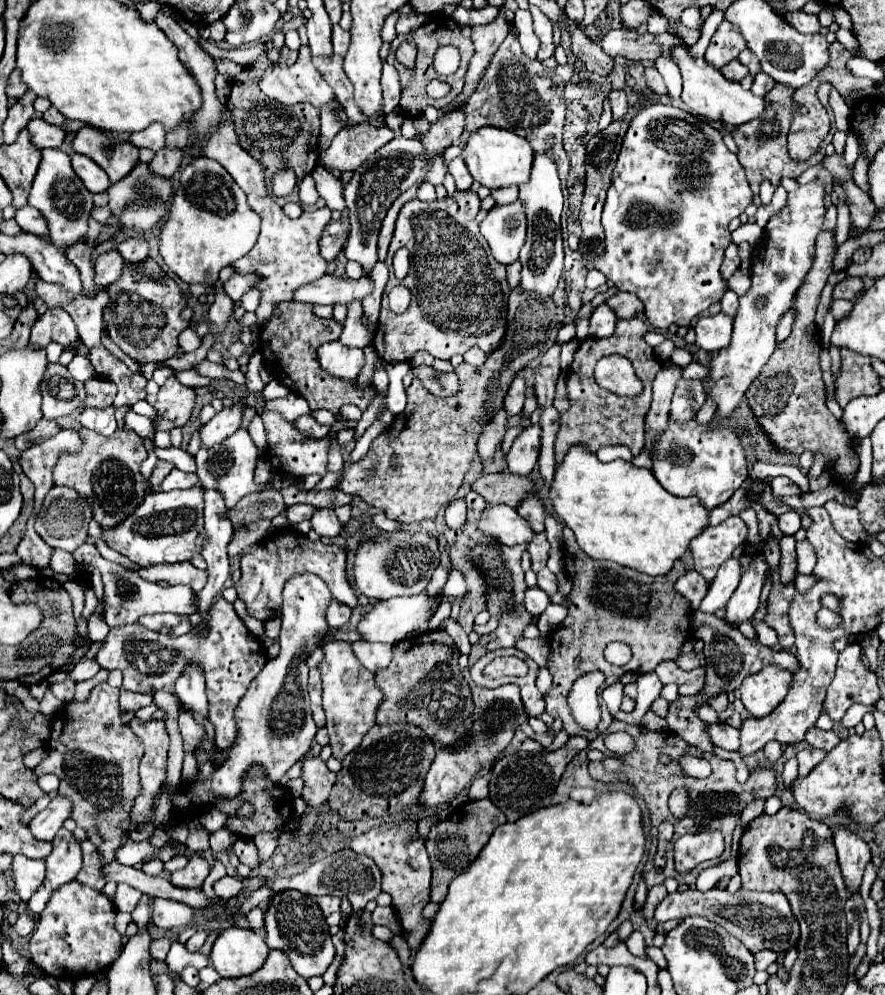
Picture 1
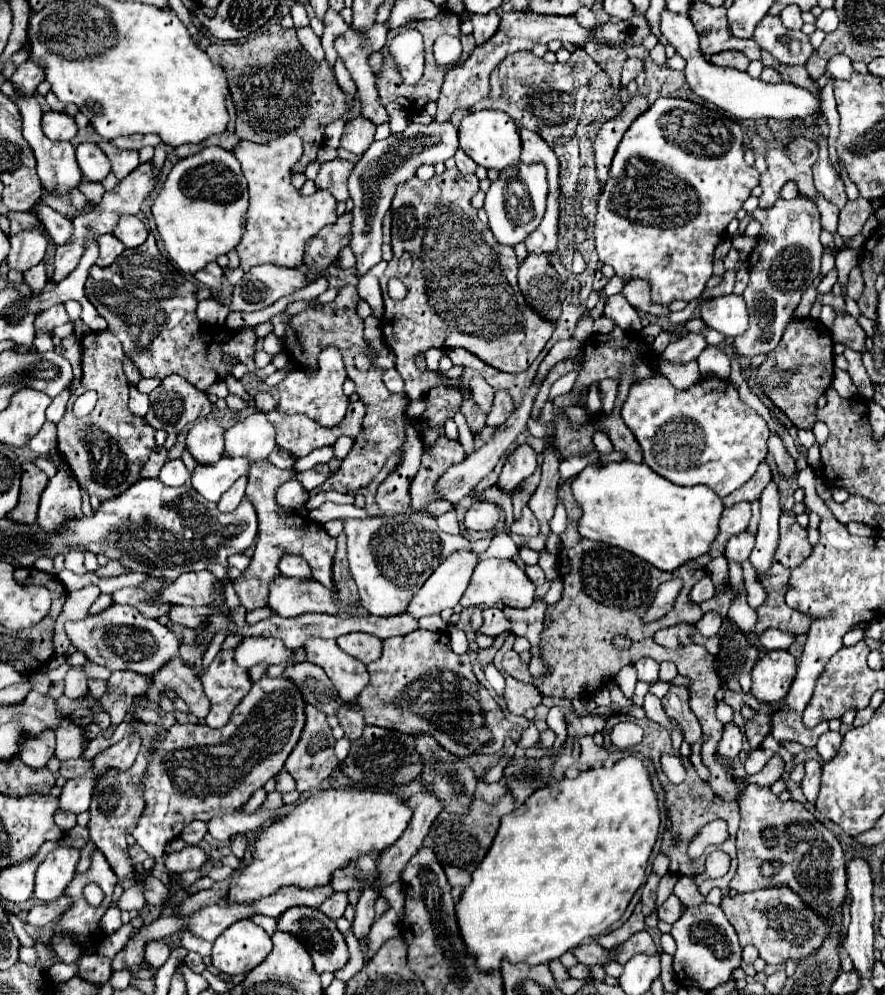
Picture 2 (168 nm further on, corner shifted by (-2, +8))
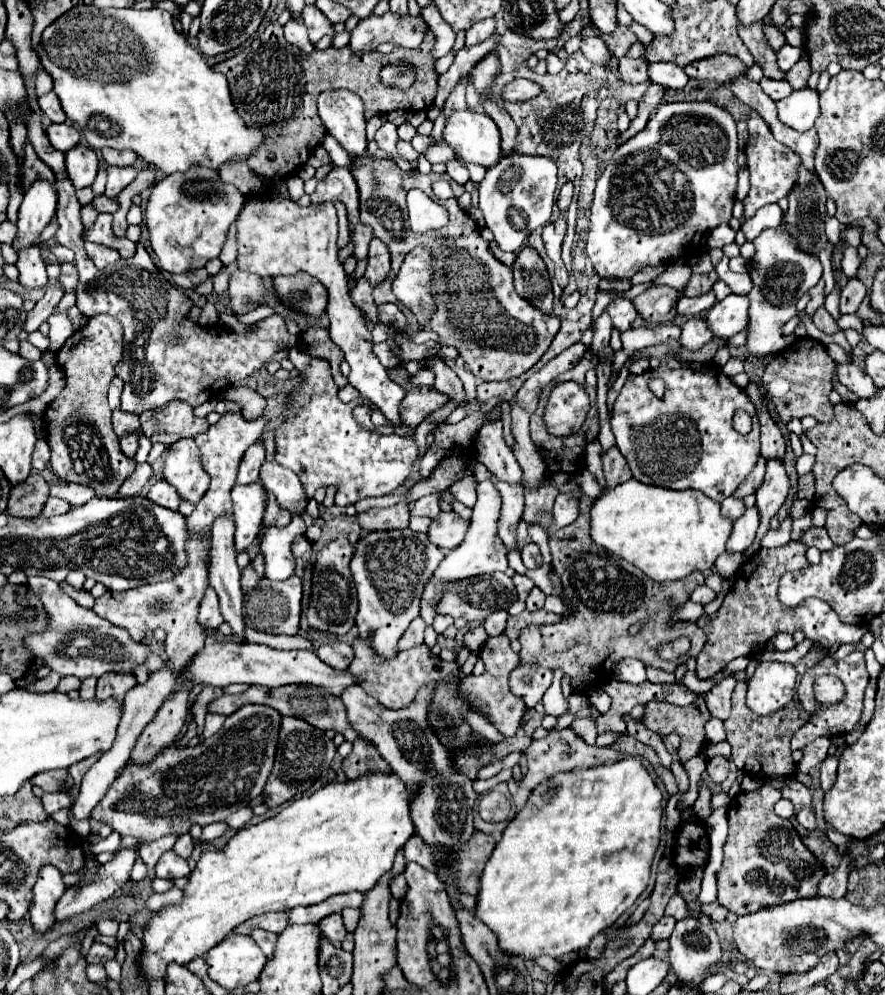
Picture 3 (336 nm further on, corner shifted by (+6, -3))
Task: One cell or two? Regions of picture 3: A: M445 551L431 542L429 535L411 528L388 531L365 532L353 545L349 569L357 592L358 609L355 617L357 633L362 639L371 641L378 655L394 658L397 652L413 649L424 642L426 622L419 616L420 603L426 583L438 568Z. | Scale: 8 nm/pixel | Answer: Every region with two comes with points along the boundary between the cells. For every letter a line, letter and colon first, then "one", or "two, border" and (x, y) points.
A: two, border (418, 616), (407, 625), (401, 634), (396, 643), (397, 651)

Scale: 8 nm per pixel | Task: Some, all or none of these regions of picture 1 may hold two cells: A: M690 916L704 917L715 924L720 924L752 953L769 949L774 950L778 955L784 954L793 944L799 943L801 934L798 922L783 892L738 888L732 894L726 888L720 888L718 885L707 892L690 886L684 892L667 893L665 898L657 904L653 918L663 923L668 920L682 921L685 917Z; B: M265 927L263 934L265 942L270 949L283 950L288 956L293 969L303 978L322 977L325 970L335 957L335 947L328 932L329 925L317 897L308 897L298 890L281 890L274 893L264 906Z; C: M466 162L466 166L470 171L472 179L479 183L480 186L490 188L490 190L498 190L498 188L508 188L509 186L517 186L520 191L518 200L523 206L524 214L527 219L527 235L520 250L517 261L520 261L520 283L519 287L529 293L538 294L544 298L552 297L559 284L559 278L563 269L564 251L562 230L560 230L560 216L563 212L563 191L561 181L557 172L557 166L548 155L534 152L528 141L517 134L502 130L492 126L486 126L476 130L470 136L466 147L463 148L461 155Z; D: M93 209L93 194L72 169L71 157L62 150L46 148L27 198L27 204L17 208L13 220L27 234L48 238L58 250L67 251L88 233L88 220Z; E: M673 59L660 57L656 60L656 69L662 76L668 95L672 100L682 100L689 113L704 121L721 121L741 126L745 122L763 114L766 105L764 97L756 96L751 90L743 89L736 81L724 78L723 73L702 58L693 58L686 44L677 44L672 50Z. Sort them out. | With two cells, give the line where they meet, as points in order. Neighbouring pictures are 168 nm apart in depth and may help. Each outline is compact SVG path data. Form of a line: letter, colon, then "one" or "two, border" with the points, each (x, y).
A: one
B: one
C: two, border (534, 152), (532, 154), (528, 181), (520, 189)
D: two, border (27, 204), (34, 207), (44, 218), (48, 237)
E: two, border (673, 59), (672, 61), (680, 71), (682, 81), (681, 98)

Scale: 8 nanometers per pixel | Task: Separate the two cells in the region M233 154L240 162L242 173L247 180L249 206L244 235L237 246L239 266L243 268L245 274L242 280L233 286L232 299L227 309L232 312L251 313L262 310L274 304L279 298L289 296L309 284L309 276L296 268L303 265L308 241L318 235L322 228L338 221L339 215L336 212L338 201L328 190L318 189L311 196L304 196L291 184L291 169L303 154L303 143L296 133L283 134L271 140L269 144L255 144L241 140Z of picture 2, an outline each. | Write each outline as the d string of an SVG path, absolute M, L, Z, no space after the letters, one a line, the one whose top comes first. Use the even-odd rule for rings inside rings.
M296 133L283 134L271 140L269 144L255 144L241 140L233 154L240 162L249 191L249 206L244 235L242 235L240 244L237 246L240 259L239 266L244 271L250 270L253 266L267 263L285 266L286 268L298 268L303 265L305 247L307 247L308 241L318 235L322 228L338 221L339 215L336 212L338 201L328 190L318 189L311 196L304 196L291 184L291 169L303 154L303 143Z
M272 263L253 266L250 270L245 271L242 280L233 286L232 299L227 309L232 312L246 313L262 310L262 308L274 304L279 298L289 296L293 292L305 288L309 281L309 276L296 268L286 268Z

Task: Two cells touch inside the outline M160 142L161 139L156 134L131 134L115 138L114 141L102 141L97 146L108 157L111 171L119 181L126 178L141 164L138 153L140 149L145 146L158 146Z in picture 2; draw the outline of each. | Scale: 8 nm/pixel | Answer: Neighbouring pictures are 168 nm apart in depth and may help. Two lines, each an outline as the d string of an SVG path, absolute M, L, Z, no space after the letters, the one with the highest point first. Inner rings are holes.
M131 134L130 136L115 138L114 141L112 141L112 144L122 150L139 151L145 146L158 146L160 142L161 139L156 134Z
M102 141L98 143L97 146L99 146L102 152L108 157L108 161L110 161L111 164L111 171L118 181L126 178L130 172L136 170L138 165L141 164L138 151L122 150L114 146L112 141Z

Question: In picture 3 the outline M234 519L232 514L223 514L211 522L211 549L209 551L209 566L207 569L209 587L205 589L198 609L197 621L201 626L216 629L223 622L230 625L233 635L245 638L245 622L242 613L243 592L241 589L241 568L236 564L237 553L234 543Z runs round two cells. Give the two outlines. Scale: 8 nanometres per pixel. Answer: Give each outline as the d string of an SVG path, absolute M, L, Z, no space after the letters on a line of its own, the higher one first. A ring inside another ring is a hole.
M223 514L214 518L211 522L211 549L209 551L209 566L207 569L209 587L214 589L219 600L220 612L224 618L224 622L230 625L233 635L245 638L245 622L242 613L243 608L243 592L241 589L241 568L236 564L237 553L235 552L234 543L234 519L232 514Z
M208 587L205 589L200 606L198 609L197 621L201 626L209 626L216 629L224 622L222 612L219 608L219 600L214 589Z

